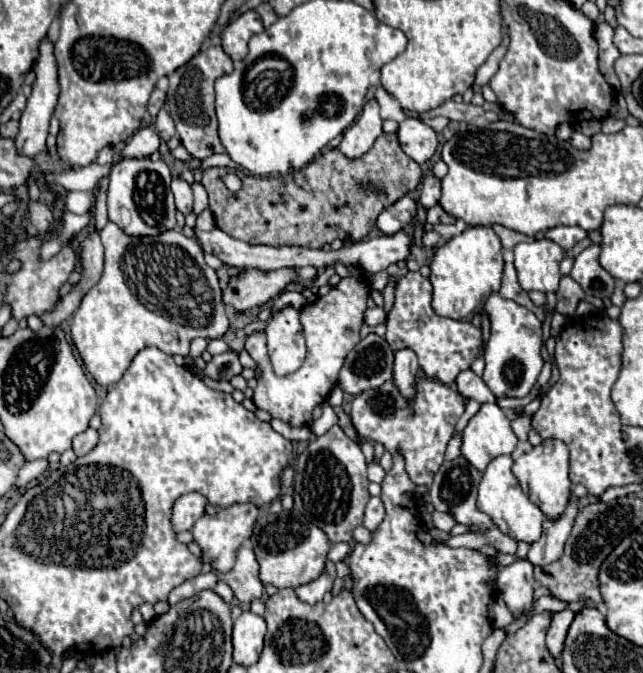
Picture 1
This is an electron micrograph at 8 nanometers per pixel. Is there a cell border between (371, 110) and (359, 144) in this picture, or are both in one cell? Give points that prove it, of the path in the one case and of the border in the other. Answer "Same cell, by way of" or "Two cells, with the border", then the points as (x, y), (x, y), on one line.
Same cell, by way of (367, 127)

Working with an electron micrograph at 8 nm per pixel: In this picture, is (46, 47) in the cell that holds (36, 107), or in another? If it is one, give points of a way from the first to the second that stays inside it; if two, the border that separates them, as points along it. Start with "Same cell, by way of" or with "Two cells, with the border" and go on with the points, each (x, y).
Same cell, by way of (45, 106)

